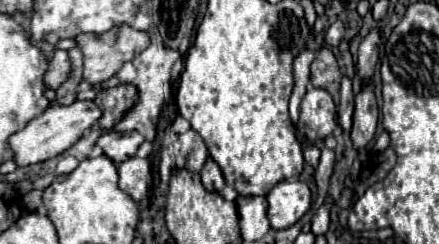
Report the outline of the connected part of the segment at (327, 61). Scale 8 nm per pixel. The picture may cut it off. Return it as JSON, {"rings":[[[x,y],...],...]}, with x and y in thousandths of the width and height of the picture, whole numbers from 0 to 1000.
{"rings":[[[733,189],[706,270],[706,344],[715,361],[747,369],[761,402],[770,402],[779,303],[770,287],[770,254],[761,213],[747,189]]]}

